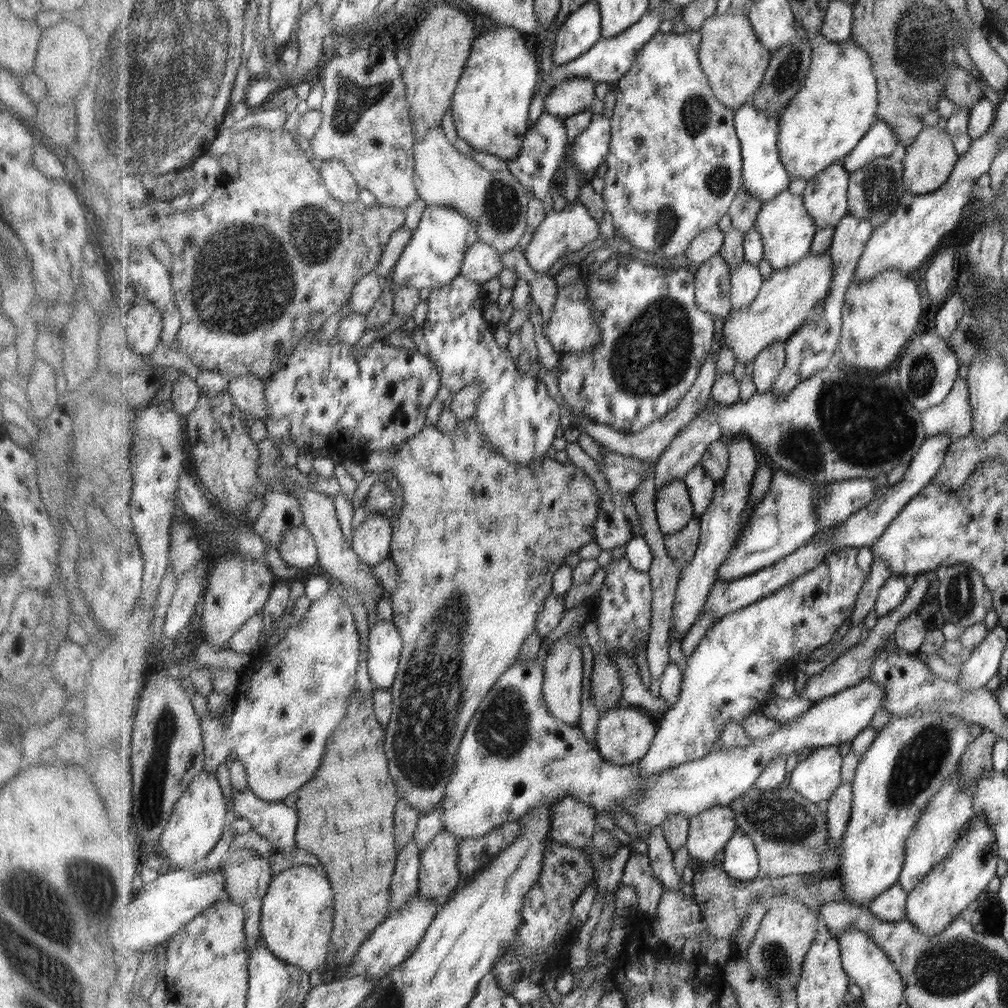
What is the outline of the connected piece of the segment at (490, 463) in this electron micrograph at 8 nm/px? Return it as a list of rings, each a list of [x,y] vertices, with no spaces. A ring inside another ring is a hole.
[[[473,417],[458,423],[452,434],[441,433],[435,426],[427,426],[401,449],[395,452],[375,451],[361,464],[363,470],[371,472],[393,471],[404,491],[403,500],[397,506],[399,514],[396,518],[390,512],[386,513],[387,519],[394,527],[391,558],[399,571],[399,585],[393,593],[387,595],[392,599],[392,620],[399,627],[404,642],[396,682],[390,688],[394,701],[391,722],[385,726],[386,753],[390,762],[390,773],[398,785],[399,798],[407,799],[421,814],[435,809],[445,798],[447,784],[457,764],[457,750],[463,742],[463,736],[470,722],[499,678],[502,678],[502,675],[517,662],[527,638],[537,630],[539,610],[545,604],[545,600],[553,594],[555,572],[567,564],[569,554],[578,553],[583,547],[595,541],[595,521],[601,508],[602,495],[593,486],[593,481],[585,476],[583,468],[575,466],[570,461],[561,464],[547,456],[543,456],[538,462],[518,464],[502,456],[486,438],[486,435],[480,432],[478,420]]]

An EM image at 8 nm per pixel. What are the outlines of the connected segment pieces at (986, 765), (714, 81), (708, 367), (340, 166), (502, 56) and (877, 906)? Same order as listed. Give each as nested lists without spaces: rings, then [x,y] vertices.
[[[986,730],[983,737],[976,738],[965,750],[958,770],[965,786],[977,782],[977,776],[981,776],[983,770],[992,770],[995,738],[995,734],[989,734]]]
[[[741,12],[715,14],[705,21],[700,31],[700,63],[709,77],[715,96],[723,105],[735,110],[753,103],[755,94],[763,84],[773,53],[759,40],[750,18]]]
[[[713,348],[709,357],[705,359],[699,378],[695,381],[693,388],[687,392],[687,395],[680,401],[680,404],[672,412],[669,412],[664,418],[655,420],[650,426],[647,426],[642,432],[636,434],[624,434],[618,432],[615,428],[607,424],[596,424],[587,416],[576,416],[571,419],[572,426],[577,427],[583,434],[588,434],[594,440],[599,442],[600,446],[605,446],[611,451],[634,457],[647,462],[657,462],[663,455],[663,452],[669,448],[673,440],[687,427],[698,415],[700,411],[708,408],[712,400],[712,389],[717,378],[717,358],[719,351]]]
[[[325,160],[319,164],[327,188],[342,204],[360,203],[361,186],[353,173],[340,160]]]
[[[491,26],[474,39],[474,49],[454,94],[451,110],[458,136],[474,150],[489,151],[509,161],[519,158],[525,134],[530,129],[529,110],[541,80],[537,48],[529,44],[525,33],[513,27]]]
[[[901,884],[893,886],[890,890],[883,892],[867,907],[879,918],[889,922],[901,922],[907,917],[908,893]]]

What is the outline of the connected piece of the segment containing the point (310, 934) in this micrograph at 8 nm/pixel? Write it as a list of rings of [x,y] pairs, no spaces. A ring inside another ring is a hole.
[[[295,864],[290,869],[273,875],[267,897],[264,899],[260,926],[261,938],[267,947],[283,961],[299,966],[300,969],[308,973],[317,970],[327,960],[327,956],[331,952],[335,906],[334,885],[323,869],[311,865]]]

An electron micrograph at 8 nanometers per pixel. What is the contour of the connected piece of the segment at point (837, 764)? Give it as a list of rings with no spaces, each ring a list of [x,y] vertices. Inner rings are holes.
[[[839,746],[814,749],[793,769],[789,786],[807,800],[826,805],[843,783],[843,762]]]

